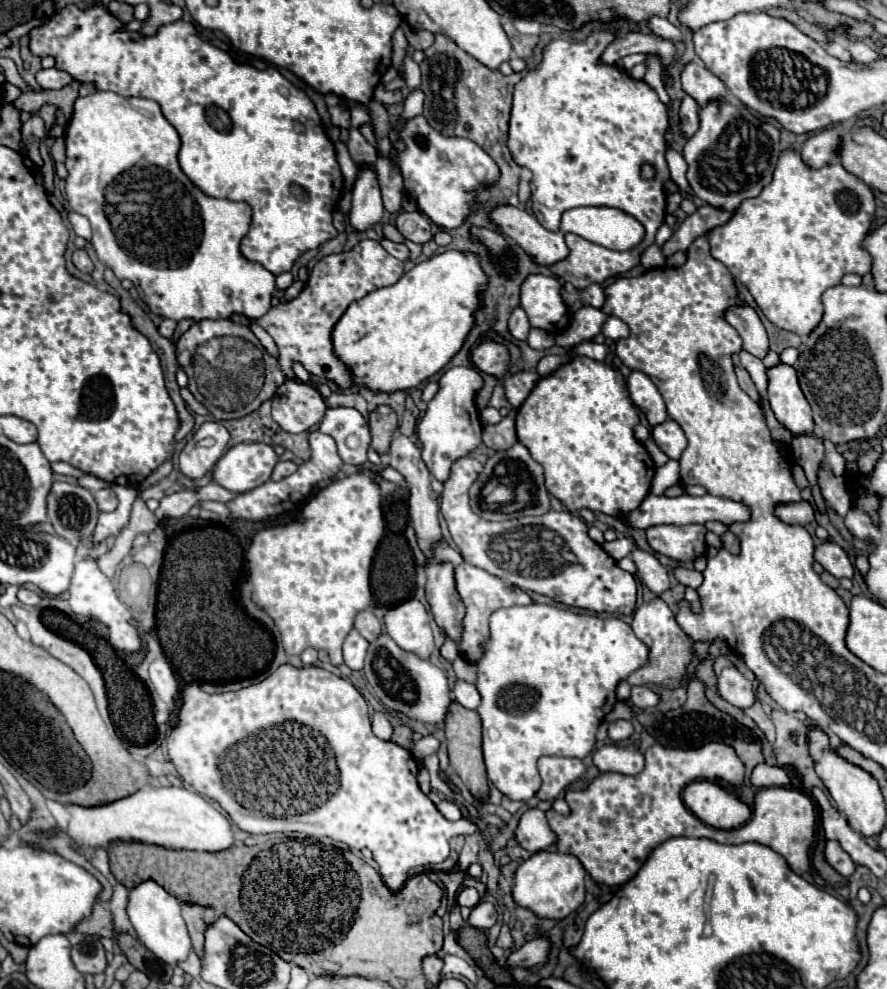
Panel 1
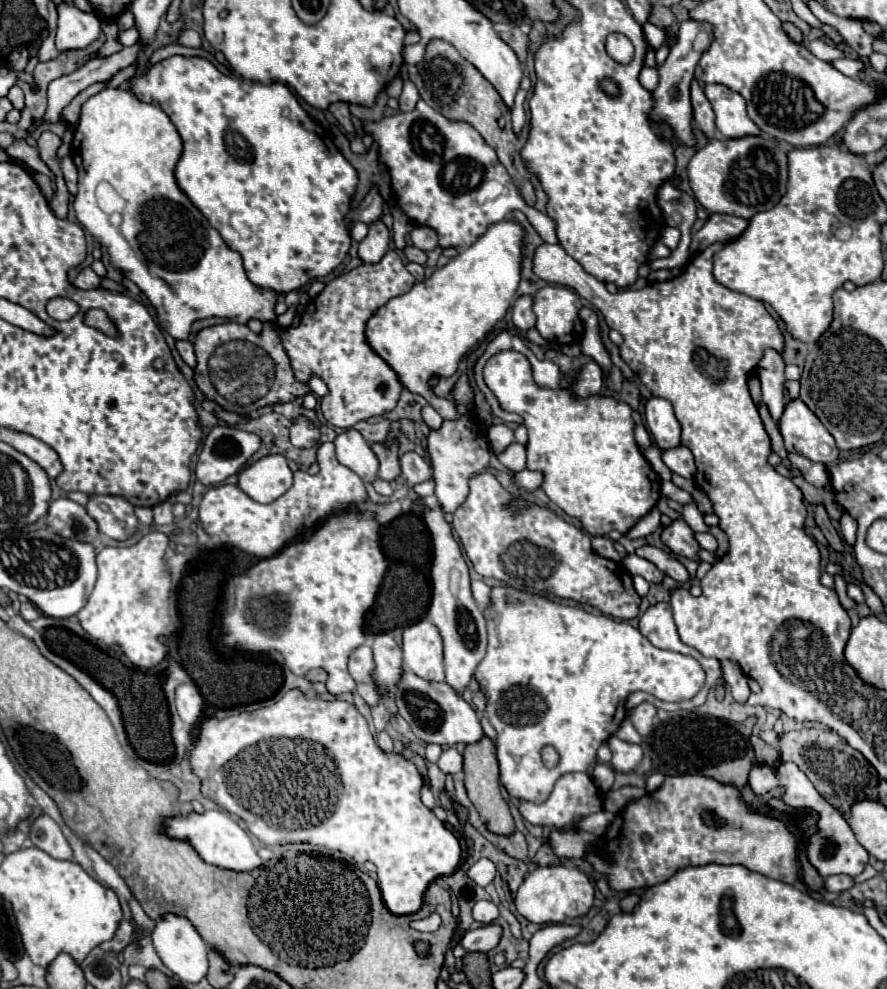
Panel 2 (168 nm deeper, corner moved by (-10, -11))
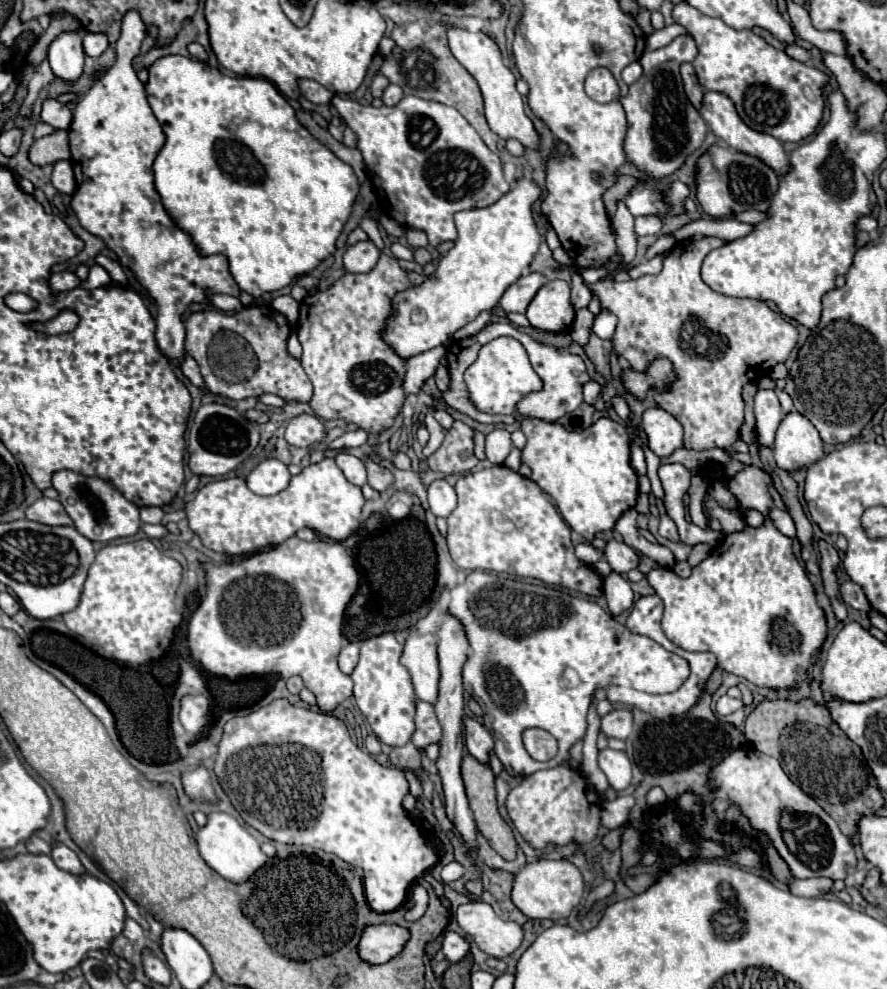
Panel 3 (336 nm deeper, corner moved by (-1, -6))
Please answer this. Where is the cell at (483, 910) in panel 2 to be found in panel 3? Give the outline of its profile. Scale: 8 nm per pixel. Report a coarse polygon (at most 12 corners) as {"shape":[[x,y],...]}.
{"shape":[[474,900],[456,912],[482,952],[506,958],[522,942],[522,926]]}

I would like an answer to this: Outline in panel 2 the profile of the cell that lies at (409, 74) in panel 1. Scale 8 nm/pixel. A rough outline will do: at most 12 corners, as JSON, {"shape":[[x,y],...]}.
{"shape":[[425,101],[363,121],[395,203],[467,249],[523,203],[495,149]]}

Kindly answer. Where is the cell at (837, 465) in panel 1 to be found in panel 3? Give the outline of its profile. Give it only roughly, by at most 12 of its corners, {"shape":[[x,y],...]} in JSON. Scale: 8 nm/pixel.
{"shape":[[788,412],[774,442],[776,464],[788,472],[824,456],[818,430]]}

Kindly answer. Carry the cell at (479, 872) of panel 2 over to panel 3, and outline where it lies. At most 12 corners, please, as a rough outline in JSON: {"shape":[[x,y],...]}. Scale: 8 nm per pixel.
{"shape":[[450,862],[442,868],[444,884],[460,880],[464,866]]}

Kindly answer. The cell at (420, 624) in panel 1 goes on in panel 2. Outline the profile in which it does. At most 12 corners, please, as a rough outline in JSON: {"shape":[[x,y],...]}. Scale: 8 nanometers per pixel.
{"shape":[[427,619],[403,633],[403,665],[443,681],[443,641]]}

